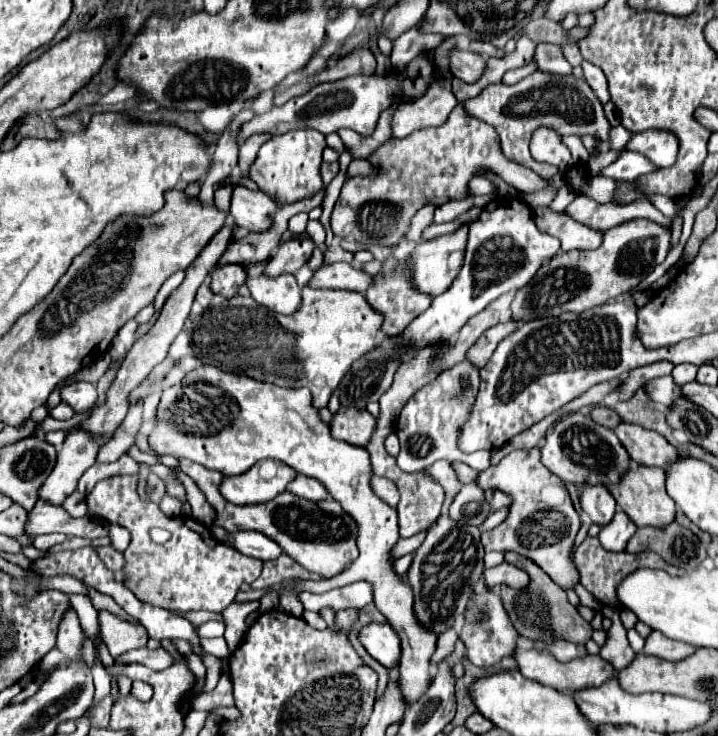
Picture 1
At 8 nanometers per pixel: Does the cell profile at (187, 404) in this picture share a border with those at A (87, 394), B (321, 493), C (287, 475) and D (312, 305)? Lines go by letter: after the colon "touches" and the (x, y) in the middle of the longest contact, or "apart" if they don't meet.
A: apart
B: touches (315, 478)
C: touches (265, 459)
D: touches (264, 381)

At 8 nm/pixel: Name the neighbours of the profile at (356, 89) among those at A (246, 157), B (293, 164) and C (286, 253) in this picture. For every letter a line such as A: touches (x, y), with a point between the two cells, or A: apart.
A: touches (253, 135)
B: touches (299, 129)
C: apart

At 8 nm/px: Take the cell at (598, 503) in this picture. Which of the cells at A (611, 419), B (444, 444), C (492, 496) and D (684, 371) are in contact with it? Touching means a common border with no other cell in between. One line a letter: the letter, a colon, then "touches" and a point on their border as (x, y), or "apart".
A: apart
B: apart
C: apart
D: apart

